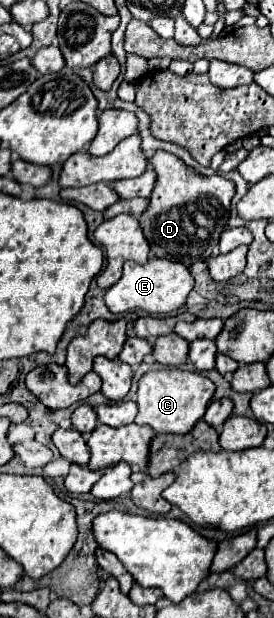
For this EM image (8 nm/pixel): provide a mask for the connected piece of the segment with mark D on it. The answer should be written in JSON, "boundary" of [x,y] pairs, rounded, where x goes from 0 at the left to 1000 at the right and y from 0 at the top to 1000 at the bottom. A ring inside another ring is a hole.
{"boundary":[[[573,243],[544,256],[544,269],[573,278],[573,294],[507,362],[551,408],[573,417],[609,417],[675,430],[697,430],[719,421],[755,424],[836,356],[836,330],[858,314],[858,298],[792,282],[734,285],[704,272],[675,269],[646,252],[595,243]]]}

